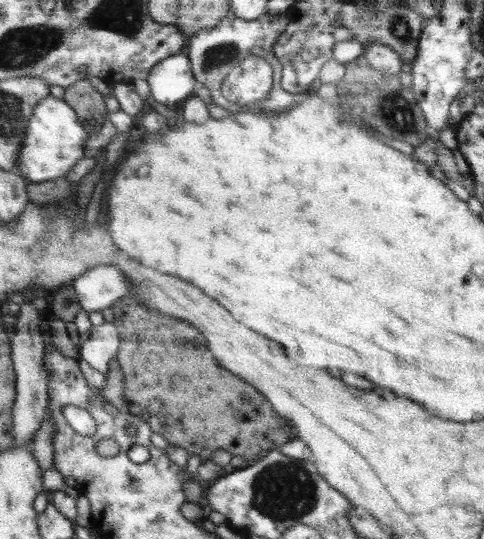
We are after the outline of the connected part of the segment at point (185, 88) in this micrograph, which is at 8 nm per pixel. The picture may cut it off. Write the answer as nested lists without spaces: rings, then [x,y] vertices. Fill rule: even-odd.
[[[185,52],[162,59],[150,69],[146,79],[151,89],[151,96],[160,104],[172,107],[187,100],[195,92],[195,81],[190,59]]]

